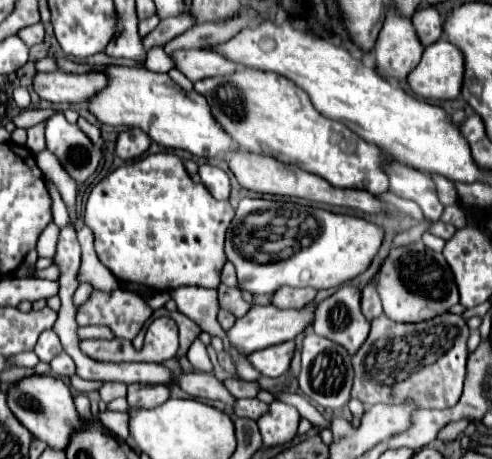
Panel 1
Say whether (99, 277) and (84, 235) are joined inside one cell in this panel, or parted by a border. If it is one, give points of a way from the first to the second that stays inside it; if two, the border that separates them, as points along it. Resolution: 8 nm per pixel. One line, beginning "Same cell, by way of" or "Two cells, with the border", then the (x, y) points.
Same cell, by way of (87, 258)

